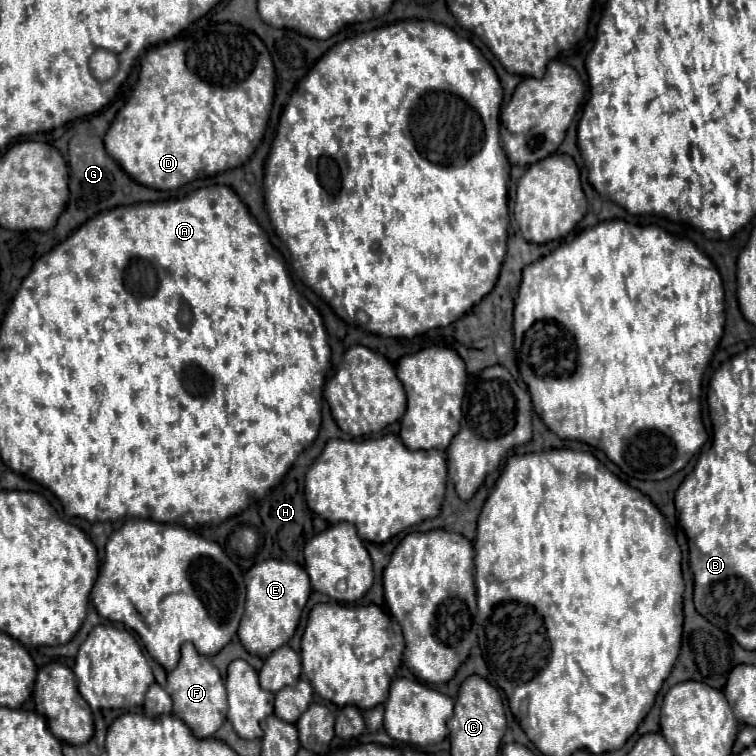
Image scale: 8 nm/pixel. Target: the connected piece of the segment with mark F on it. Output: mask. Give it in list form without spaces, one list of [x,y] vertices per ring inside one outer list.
[[[183,644],[181,660],[175,670],[167,674],[167,694],[173,700],[173,714],[179,716],[199,738],[213,736],[227,716],[227,692],[219,670],[211,660],[195,650],[193,644]]]

